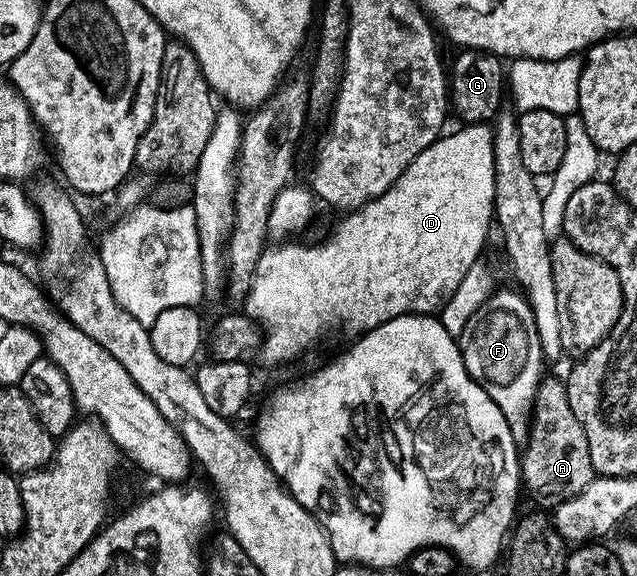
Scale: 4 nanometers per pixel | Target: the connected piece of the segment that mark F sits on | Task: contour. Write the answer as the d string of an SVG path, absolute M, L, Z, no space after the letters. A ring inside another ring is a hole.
M492 290L473 317L469 317L465 329L457 336L457 342L467 375L477 381L477 385L489 393L497 409L501 409L516 441L523 441L527 437L535 391L545 375L545 360L533 309L526 298L515 291Z

